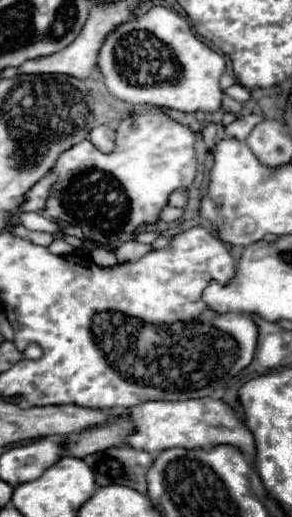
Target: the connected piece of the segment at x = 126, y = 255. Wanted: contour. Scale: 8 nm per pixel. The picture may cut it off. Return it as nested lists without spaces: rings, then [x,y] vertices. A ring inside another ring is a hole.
[[[128,240],[126,244],[120,244],[118,248],[110,248],[110,250],[116,254],[118,262],[134,262],[134,260],[142,258],[146,252],[150,252],[152,246],[150,244],[138,244],[136,240]]]

